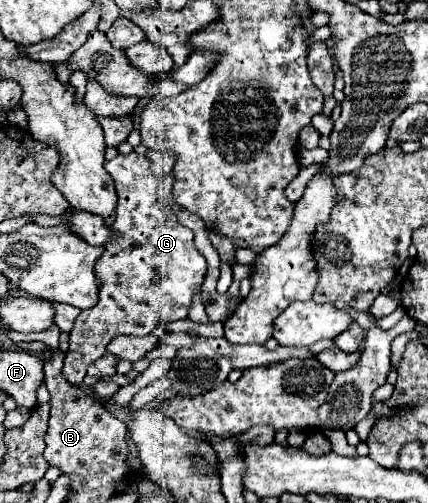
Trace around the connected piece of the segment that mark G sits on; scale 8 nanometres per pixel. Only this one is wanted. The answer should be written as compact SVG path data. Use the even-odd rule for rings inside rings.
M136 152L118 154L104 168L116 184L118 206L112 228L120 236L104 244L106 252L96 262L96 276L100 278L98 304L82 310L70 332L70 350L62 374L72 386L82 384L88 364L106 352L114 336L146 336L162 322L186 318L192 294L206 276L206 260L194 248L192 232L178 222L174 210L156 202L160 178L152 172L150 158Z

